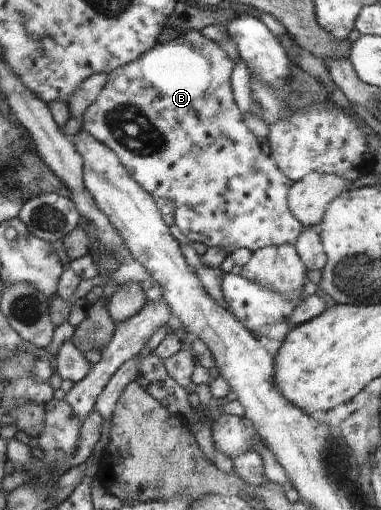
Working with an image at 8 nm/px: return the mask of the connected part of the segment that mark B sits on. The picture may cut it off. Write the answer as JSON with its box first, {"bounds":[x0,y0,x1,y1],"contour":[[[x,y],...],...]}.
{"bounds":[82,31,304,255],"contour":[[[188,31],[173,38],[170,42],[155,43],[154,48],[139,56],[136,60],[115,68],[108,73],[108,82],[104,84],[98,98],[83,113],[82,130],[91,134],[98,142],[102,142],[113,150],[128,174],[154,199],[167,198],[175,204],[174,224],[188,238],[190,243],[206,244],[207,248],[221,248],[228,255],[236,249],[245,248],[254,252],[265,246],[280,246],[283,244],[295,246],[299,234],[304,230],[301,222],[294,218],[288,206],[288,193],[293,182],[276,166],[276,163],[262,153],[258,138],[244,123],[244,114],[238,109],[230,87],[230,75],[234,64],[228,58],[228,49],[222,43],[208,39],[200,31]]]}

